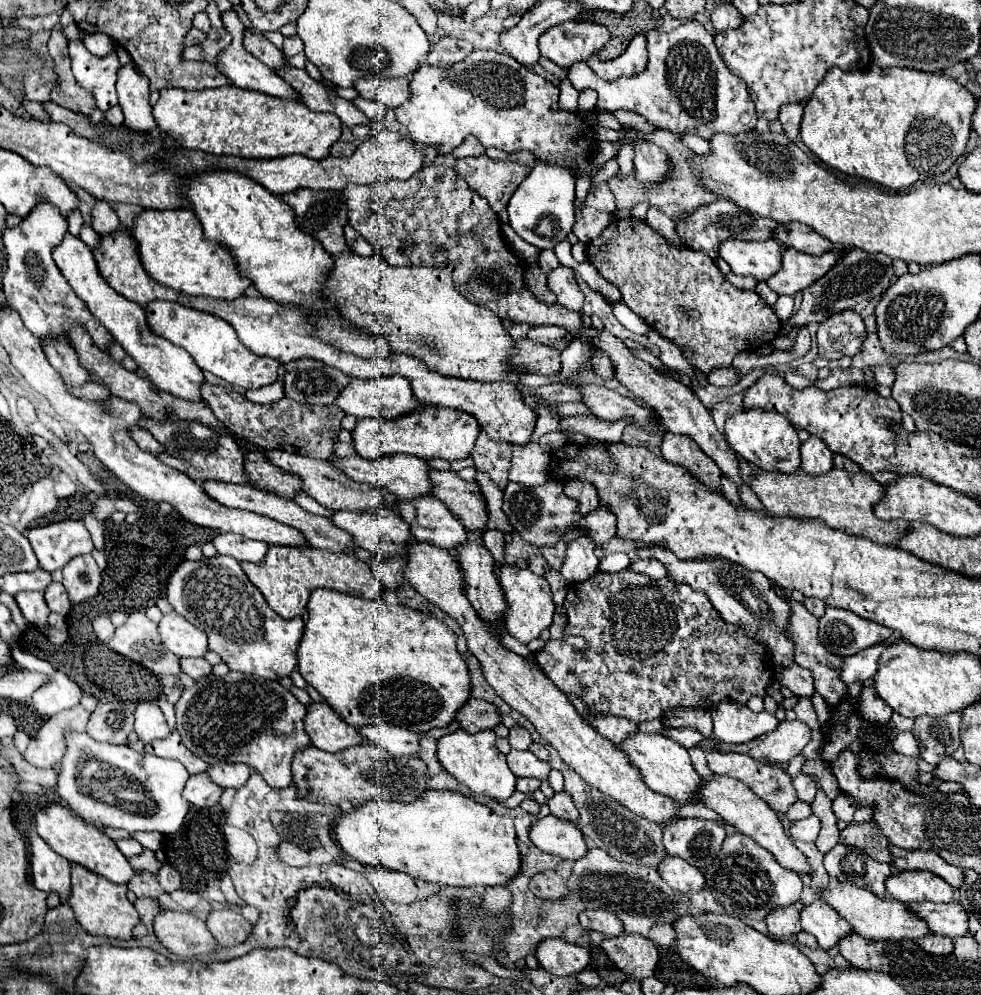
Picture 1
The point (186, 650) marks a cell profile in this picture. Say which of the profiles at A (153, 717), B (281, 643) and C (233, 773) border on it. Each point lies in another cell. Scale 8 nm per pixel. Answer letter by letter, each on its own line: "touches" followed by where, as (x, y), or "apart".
A: apart
B: touches (195, 627)
C: apart

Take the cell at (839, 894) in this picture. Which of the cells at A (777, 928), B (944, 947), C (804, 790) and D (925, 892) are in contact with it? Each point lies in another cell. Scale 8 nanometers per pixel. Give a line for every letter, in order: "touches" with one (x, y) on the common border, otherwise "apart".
A: apart
B: touches (925, 936)
C: apart
D: touches (897, 899)

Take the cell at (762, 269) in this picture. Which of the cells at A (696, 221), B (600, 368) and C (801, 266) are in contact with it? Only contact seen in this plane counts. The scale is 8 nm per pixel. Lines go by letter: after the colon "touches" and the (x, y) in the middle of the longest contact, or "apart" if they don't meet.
A: touches (742, 239)
B: apart
C: touches (780, 265)

